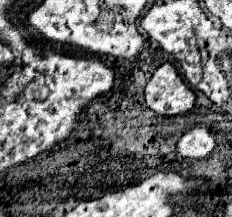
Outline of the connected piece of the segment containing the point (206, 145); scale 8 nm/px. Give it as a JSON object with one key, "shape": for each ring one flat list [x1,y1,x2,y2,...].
{"shape":[[194,126,178,140,178,154,182,158,206,158,214,150,214,138,204,126]]}

